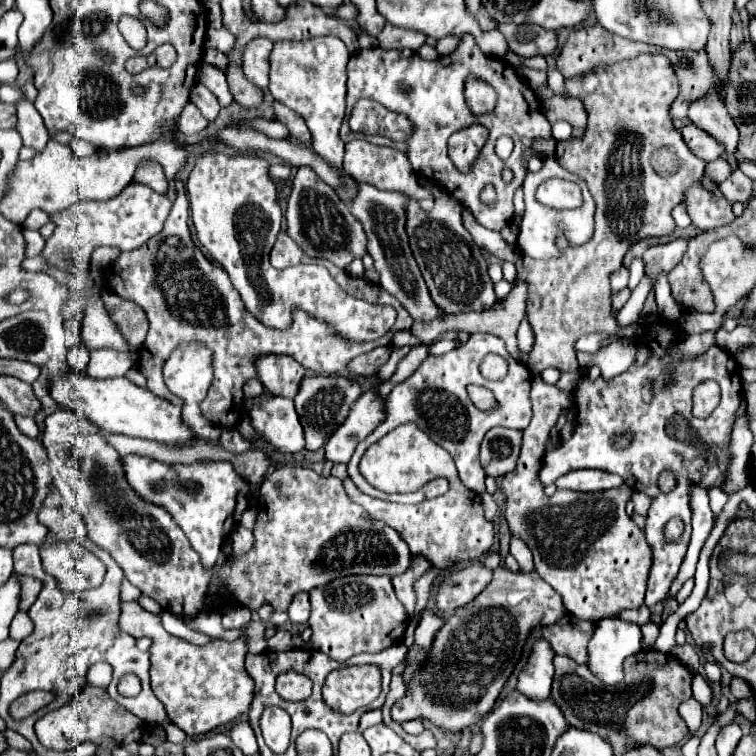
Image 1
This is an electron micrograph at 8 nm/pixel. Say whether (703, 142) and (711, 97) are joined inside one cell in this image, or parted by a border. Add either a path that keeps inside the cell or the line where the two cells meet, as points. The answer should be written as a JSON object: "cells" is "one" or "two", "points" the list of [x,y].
{"cells":"two","points":[[692,122],[710,133],[710,135],[715,136],[720,143],[723,143],[726,155]]}

